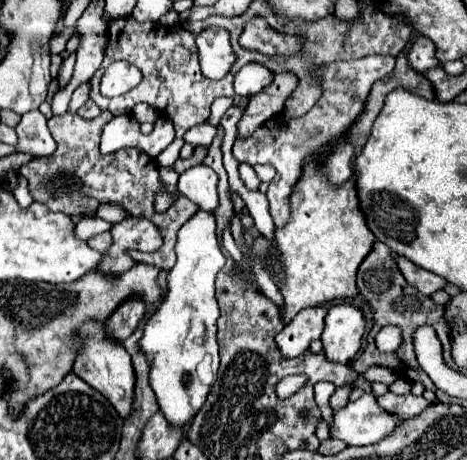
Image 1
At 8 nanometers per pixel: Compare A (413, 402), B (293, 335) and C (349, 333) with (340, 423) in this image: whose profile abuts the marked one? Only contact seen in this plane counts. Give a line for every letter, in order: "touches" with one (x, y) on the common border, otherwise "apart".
A: touches (388, 411)
B: apart
C: apart

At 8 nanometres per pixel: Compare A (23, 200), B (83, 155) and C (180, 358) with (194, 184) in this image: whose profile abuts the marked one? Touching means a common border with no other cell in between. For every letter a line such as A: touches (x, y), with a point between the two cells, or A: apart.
A: apart
B: touches (188, 198)
C: touches (205, 210)

